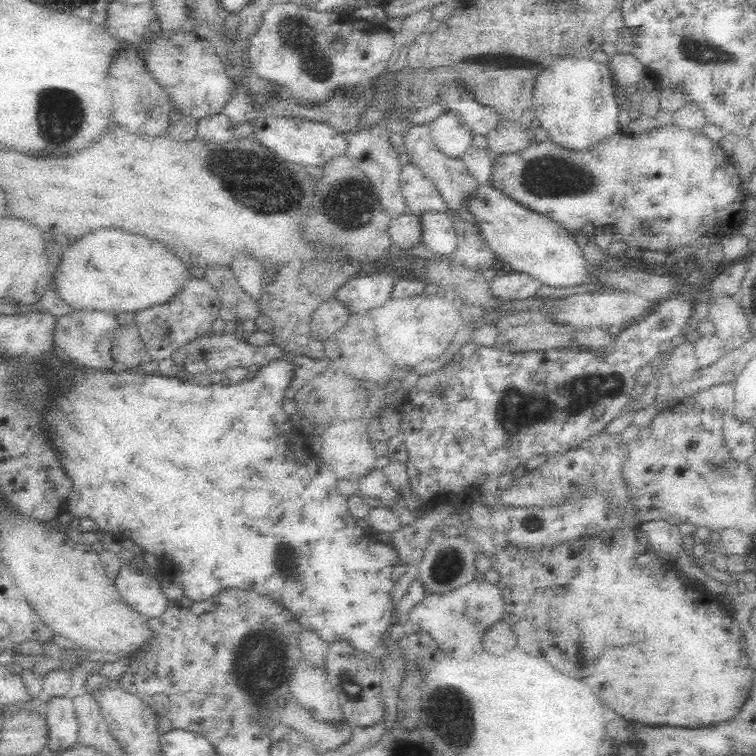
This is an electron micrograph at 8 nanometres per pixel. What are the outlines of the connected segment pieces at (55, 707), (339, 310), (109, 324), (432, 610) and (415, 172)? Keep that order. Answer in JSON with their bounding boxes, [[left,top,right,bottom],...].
[[43,695,80,754],[312,296,352,341],[56,308,119,368],[409,575,505,656],[397,162,449,215]]

